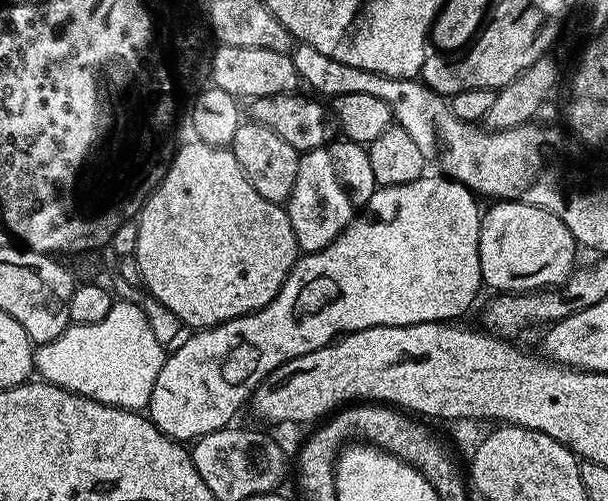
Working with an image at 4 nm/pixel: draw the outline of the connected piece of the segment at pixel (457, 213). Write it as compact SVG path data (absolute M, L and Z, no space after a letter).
M424 174L420 179L412 182L401 183L400 186L381 185L377 187L368 200L365 207L355 216L354 220L333 240L324 250L305 253L301 255L294 264L292 270L285 279L284 285L276 294L276 298L262 308L260 311L230 319L226 323L220 323L216 327L197 329L190 334L174 352L167 355L164 366L156 378L153 386L150 401L146 410L148 418L155 426L168 437L172 437L179 442L193 442L204 434L214 433L218 429L227 427L238 410L251 399L253 392L258 388L260 382L274 369L278 369L286 361L301 356L301 354L311 353L312 350L323 348L331 343L336 337L345 335L348 332L358 332L361 329L370 329L372 326L400 326L429 324L439 322L450 322L461 319L460 317L474 302L479 290L482 290L482 271L479 260L479 230L481 228L481 207L478 208L479 201L475 193L466 188L463 184L444 177L440 174Z

